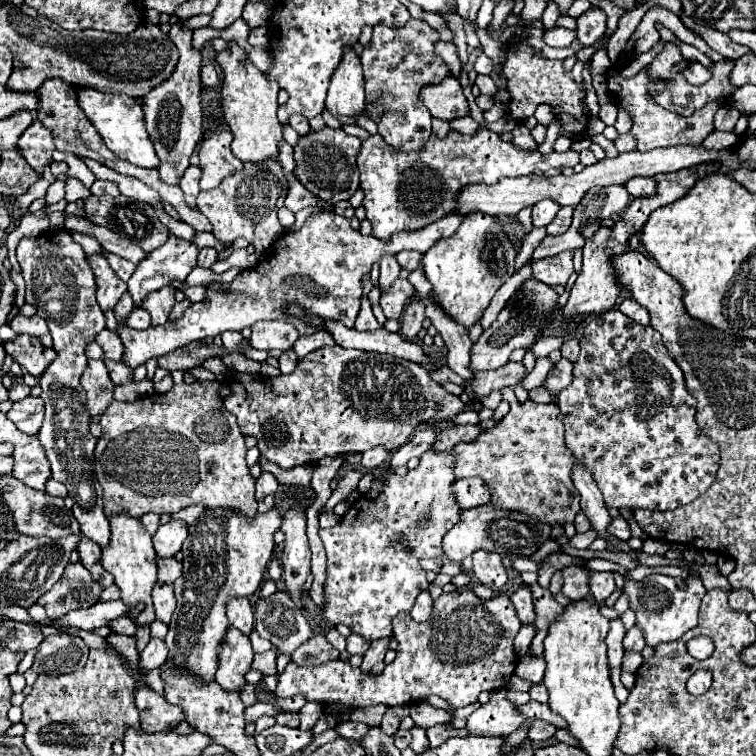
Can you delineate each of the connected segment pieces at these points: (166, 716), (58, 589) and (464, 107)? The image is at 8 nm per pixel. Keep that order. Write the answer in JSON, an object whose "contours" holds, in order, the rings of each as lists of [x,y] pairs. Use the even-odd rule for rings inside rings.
{"contours":[[[[137,687],[135,689],[135,701],[141,715],[141,729],[147,733],[153,731],[175,731],[183,721],[187,721],[181,707],[175,707],[167,703],[161,695],[157,695],[149,687]]],[[[69,563],[59,583],[37,603],[47,611],[49,619],[59,619],[73,609],[85,609],[99,603],[101,591],[103,587],[81,563]]],[[[447,77],[435,87],[423,87],[423,103],[433,117],[451,121],[469,115],[469,105],[463,95],[461,83],[455,77]]]]}

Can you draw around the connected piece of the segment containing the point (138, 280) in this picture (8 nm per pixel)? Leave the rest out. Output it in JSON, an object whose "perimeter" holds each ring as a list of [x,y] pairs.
{"perimeter":[[[171,237],[171,243],[163,245],[161,253],[153,253],[147,265],[137,265],[127,283],[135,307],[141,305],[141,299],[147,293],[157,291],[175,279],[185,281],[193,267],[197,267],[197,255],[199,249],[195,243]]]}

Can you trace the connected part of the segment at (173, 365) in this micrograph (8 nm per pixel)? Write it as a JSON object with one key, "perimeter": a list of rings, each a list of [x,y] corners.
{"perimeter":[[[207,343],[207,345],[199,345],[197,349],[193,351],[185,351],[185,349],[175,349],[163,357],[157,359],[157,365],[161,369],[167,369],[169,373],[175,371],[175,369],[181,369],[181,371],[189,371],[193,367],[199,367],[205,359],[211,359],[211,357],[223,357],[227,355],[227,349],[221,345],[215,345],[215,343]]]}

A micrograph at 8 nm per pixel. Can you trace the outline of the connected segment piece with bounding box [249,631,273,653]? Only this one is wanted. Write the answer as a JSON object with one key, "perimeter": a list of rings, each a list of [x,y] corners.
{"perimeter":[[[253,631],[253,633],[249,635],[249,639],[251,639],[251,645],[253,645],[253,651],[255,651],[255,653],[263,653],[263,651],[273,649],[271,641],[267,641],[267,639],[259,637],[259,635],[257,635],[257,631]]]}

